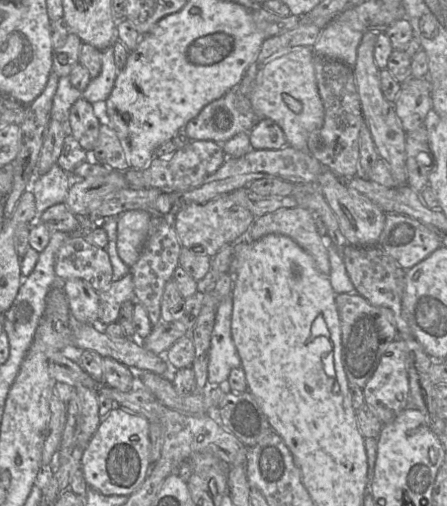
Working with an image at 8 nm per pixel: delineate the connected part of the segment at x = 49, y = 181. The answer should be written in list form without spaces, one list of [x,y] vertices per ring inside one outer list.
[[[54,164],[46,174],[36,176],[30,188],[40,215],[53,205],[65,203],[70,188],[68,173]]]

